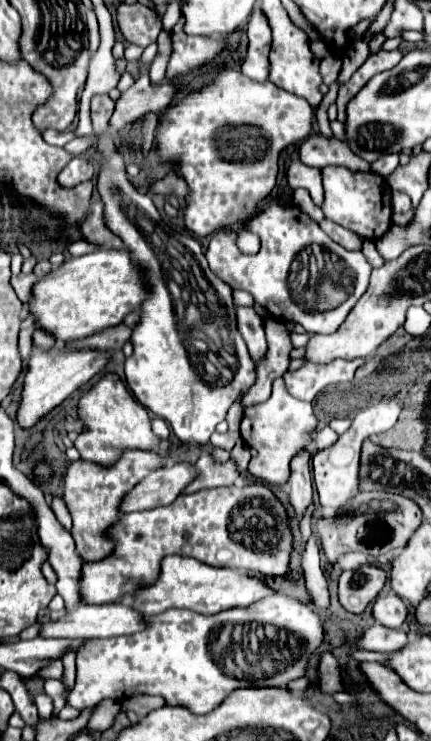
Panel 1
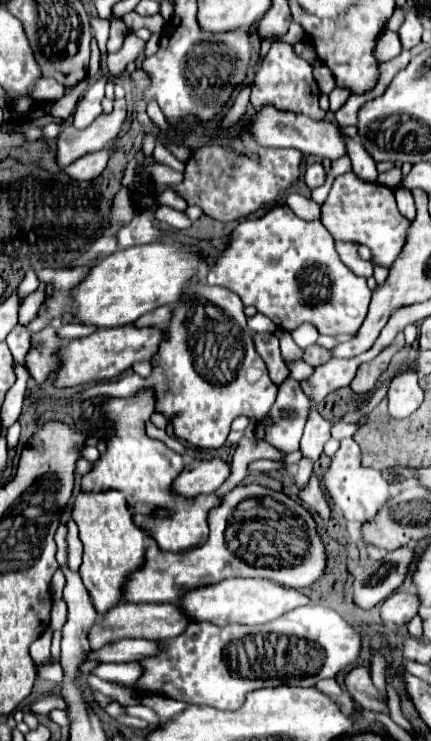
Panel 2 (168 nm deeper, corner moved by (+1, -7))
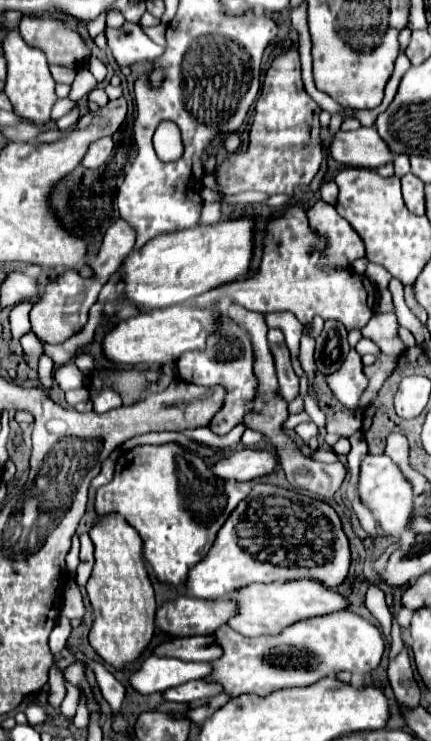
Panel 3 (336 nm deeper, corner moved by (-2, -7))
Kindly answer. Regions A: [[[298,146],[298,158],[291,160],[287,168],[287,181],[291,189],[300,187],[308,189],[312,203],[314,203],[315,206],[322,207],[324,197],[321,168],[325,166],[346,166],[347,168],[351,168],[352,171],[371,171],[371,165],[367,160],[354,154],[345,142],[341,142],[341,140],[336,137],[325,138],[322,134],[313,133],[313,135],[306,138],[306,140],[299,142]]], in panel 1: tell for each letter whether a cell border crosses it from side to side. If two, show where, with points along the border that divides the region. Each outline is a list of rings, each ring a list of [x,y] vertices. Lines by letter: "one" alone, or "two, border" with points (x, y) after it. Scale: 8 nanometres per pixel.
A: two, border (298, 157), (303, 163), (320, 169)

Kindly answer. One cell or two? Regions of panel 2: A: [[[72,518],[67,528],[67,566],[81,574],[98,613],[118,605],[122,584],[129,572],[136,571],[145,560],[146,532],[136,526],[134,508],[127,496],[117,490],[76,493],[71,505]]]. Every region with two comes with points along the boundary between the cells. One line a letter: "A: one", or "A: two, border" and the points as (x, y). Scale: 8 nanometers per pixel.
A: two, border (72, 518), (82, 546), (78, 571)

